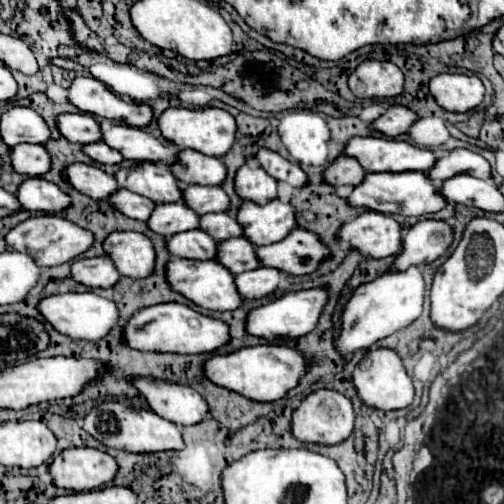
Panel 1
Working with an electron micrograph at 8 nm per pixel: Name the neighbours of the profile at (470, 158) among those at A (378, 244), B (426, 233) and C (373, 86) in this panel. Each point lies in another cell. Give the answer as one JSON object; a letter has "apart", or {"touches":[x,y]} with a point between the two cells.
{"A":"apart","B":"apart","C":"apart"}

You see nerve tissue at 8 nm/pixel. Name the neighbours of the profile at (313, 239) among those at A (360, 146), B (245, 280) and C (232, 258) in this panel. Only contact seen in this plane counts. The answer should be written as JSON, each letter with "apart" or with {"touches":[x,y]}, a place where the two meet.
{"A":"apart","B":{"touches":[274,267]},"C":{"touches":[258,256]}}

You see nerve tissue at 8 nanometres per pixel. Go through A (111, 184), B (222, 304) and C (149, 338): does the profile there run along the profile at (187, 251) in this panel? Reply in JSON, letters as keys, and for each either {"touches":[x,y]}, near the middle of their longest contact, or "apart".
{"A":"apart","B":{"touches":[194,259]},"C":"apart"}

